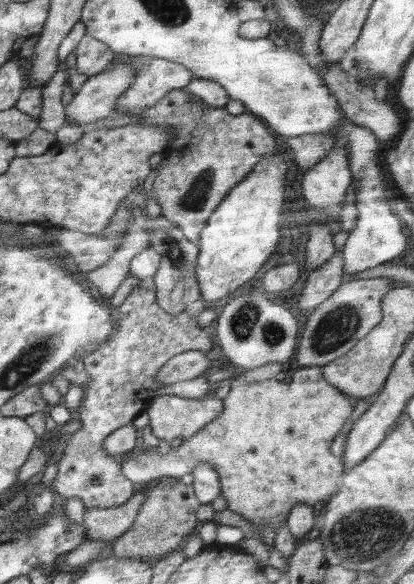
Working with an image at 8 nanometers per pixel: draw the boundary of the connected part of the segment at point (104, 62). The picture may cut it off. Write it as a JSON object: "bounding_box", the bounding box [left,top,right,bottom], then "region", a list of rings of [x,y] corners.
{"bounding_box":[73,34,116,77],"region":[[[87,34],[83,35],[76,50],[77,69],[73,72],[84,74],[86,77],[95,76],[105,70],[116,56],[105,42],[99,42]]]}

